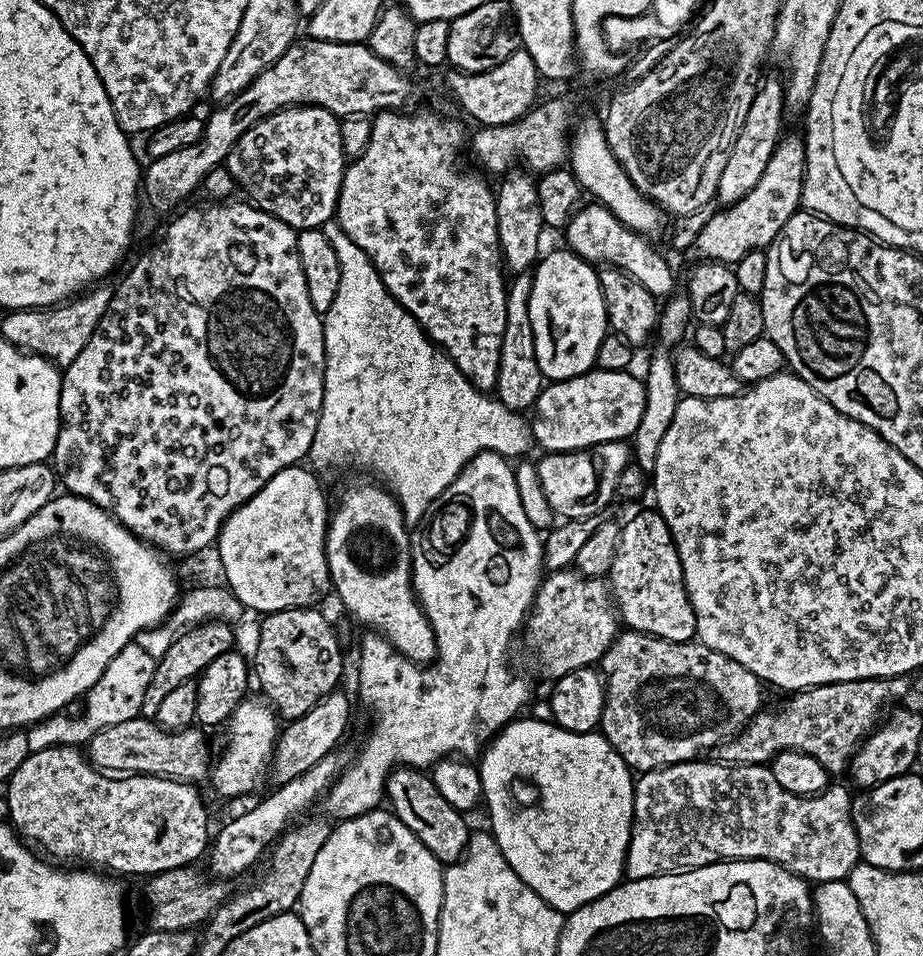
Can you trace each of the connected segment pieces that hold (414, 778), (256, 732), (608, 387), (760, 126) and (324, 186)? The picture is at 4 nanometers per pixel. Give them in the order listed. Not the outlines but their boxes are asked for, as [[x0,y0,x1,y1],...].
[[386,766,470,865],[210,698,278,796],[530,372,644,452],[716,75,786,206],[226,104,346,230]]

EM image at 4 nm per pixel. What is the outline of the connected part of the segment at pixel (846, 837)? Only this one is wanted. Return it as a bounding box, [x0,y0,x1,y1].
[624,758,861,884]

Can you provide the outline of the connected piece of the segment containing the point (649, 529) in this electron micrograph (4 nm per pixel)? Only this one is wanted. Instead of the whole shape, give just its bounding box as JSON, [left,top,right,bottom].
[606,512,696,642]

